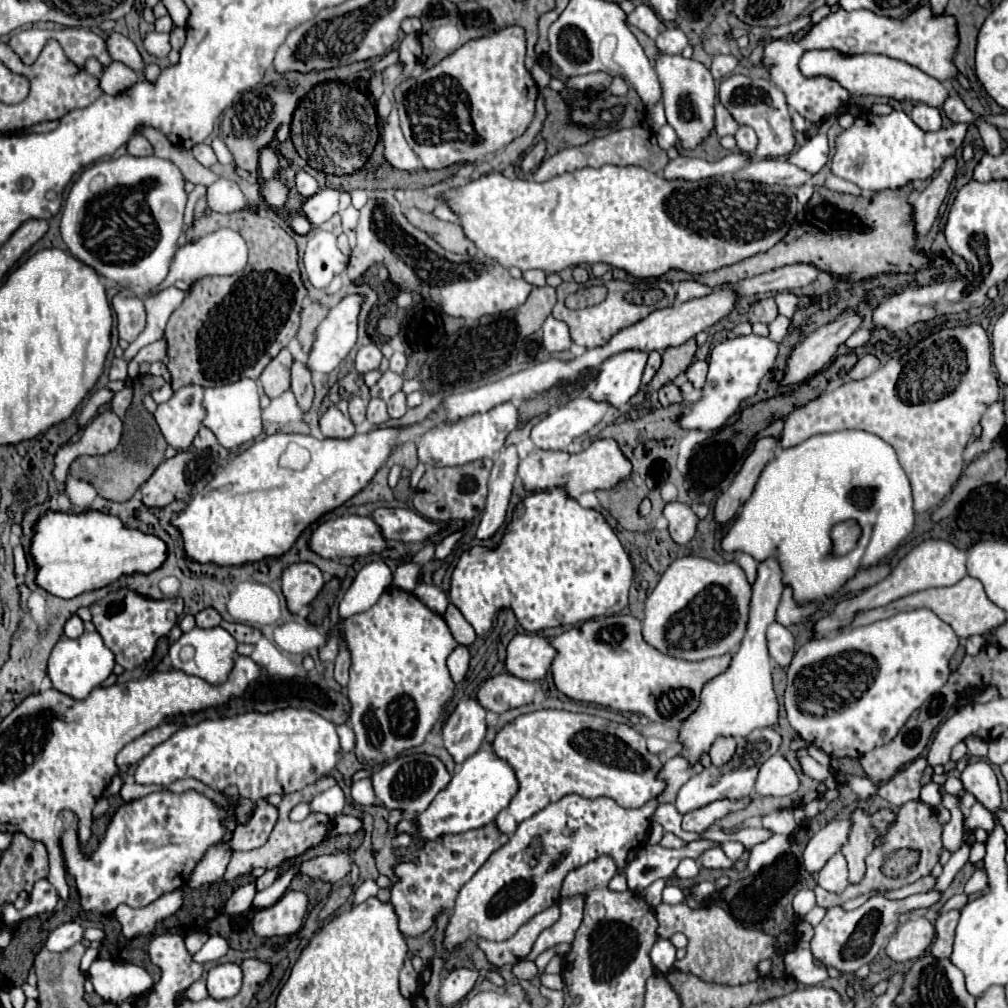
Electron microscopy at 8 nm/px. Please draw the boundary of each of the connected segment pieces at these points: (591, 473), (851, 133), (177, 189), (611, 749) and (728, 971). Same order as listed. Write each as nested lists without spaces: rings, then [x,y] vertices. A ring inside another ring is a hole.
[[[600,439],[594,441],[582,453],[564,453],[564,451],[544,451],[534,449],[530,451],[518,465],[518,477],[526,491],[550,491],[554,487],[564,487],[568,497],[580,497],[586,491],[598,489],[612,489],[618,481],[626,479],[632,471],[630,461],[622,455],[618,443],[614,439]]]
[[[904,111],[888,115],[862,113],[836,137],[836,151],[830,159],[830,171],[836,177],[856,183],[860,189],[882,191],[898,189],[914,179],[928,179],[963,144],[969,123],[956,123],[936,133],[922,131]]]
[[[122,155],[118,159],[106,159],[90,165],[72,185],[62,211],[60,233],[68,251],[84,265],[90,265],[102,279],[122,285],[122,293],[140,299],[148,297],[168,277],[170,261],[174,261],[174,253],[180,249],[184,209],[188,201],[184,185],[186,179],[182,171],[172,161],[156,155]]]
[[[540,709],[534,713],[526,713],[516,717],[512,723],[500,729],[492,743],[494,751],[498,757],[508,761],[518,777],[520,789],[512,803],[498,813],[496,825],[502,833],[512,835],[516,827],[544,809],[550,799],[558,801],[564,795],[576,793],[586,799],[596,799],[596,797],[610,797],[614,799],[620,807],[642,807],[646,801],[658,797],[666,783],[658,777],[662,771],[662,759],[646,749],[646,737],[640,735],[634,727],[630,725],[620,725],[602,717],[586,715],[586,713],[570,713],[570,711],[558,711],[558,709]]]
[[[660,903],[656,907],[656,917],[658,917],[658,935],[664,939],[672,937],[672,931],[680,931],[688,937],[688,947],[686,947],[686,957],[676,961],[674,967],[684,973],[692,973],[700,977],[702,981],[714,981],[722,985],[742,985],[758,979],[758,963],[764,959],[770,959],[776,951],[776,939],[764,931],[758,929],[748,929],[736,919],[724,911],[720,905],[710,903],[700,909],[690,909],[688,903],[678,903],[678,905],[666,905]],[[724,939],[724,953],[720,953],[720,943]]]

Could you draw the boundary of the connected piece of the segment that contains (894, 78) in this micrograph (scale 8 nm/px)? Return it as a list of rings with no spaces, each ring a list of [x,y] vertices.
[[[812,49],[802,55],[798,69],[804,77],[826,77],[830,81],[838,81],[838,85],[842,85],[856,97],[874,95],[874,97],[890,97],[896,101],[920,101],[940,109],[946,97],[950,95],[950,89],[942,81],[926,75],[918,67],[912,67],[904,61],[886,55],[872,55],[872,53],[846,55],[836,49]]]

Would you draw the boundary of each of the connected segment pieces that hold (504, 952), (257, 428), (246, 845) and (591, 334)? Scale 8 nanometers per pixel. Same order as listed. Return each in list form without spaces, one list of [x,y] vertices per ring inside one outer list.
[[[552,905],[550,909],[538,913],[532,921],[528,921],[526,925],[522,925],[520,931],[514,937],[502,941],[502,943],[486,941],[486,939],[476,939],[478,947],[486,953],[486,957],[488,957],[490,963],[494,963],[498,967],[502,967],[502,965],[514,965],[520,959],[528,957],[528,953],[532,951],[532,945],[538,939],[538,935],[546,927],[554,925],[556,919],[558,919],[558,915],[560,915],[558,905]]]
[[[242,379],[236,383],[204,389],[204,407],[206,407],[206,417],[202,421],[204,427],[208,427],[216,435],[218,443],[226,449],[236,449],[244,443],[250,443],[262,433],[258,389],[252,379]]]
[[[264,799],[256,801],[256,805],[258,807],[256,807],[254,815],[250,817],[250,823],[238,825],[232,841],[228,841],[234,851],[248,851],[248,849],[256,849],[256,847],[264,845],[270,831],[274,829],[274,823],[278,819],[276,807],[268,805]]]
[[[612,279],[604,283],[604,285],[608,287],[608,297],[606,297],[602,303],[592,305],[592,307],[586,307],[586,309],[576,309],[576,311],[572,311],[572,309],[566,309],[564,299],[566,299],[568,293],[576,291],[576,283],[562,283],[562,285],[556,289],[556,293],[558,293],[558,303],[556,303],[552,315],[568,325],[568,329],[570,329],[570,337],[572,337],[572,341],[574,341],[576,345],[582,345],[582,347],[588,347],[588,349],[590,349],[590,347],[598,347],[598,345],[606,345],[606,343],[610,341],[610,337],[612,337],[614,333],[618,333],[620,329],[638,323],[640,319],[648,317],[648,315],[650,315],[652,311],[656,311],[656,309],[672,307],[674,297],[676,297],[676,291],[674,291],[672,283],[662,280],[653,280],[649,284],[645,281],[639,283],[642,283],[642,285],[648,285],[648,287],[662,289],[665,295],[664,299],[658,301],[658,303],[654,303],[654,305],[650,305],[650,307],[648,307],[648,305],[634,305],[634,303],[628,303],[625,299],[625,295],[629,290],[634,288],[636,283],[629,284],[626,281]]]

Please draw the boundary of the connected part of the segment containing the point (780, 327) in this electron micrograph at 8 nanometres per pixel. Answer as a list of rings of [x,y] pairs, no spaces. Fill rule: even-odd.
[[[778,315],[770,325],[768,325],[768,329],[770,329],[770,339],[772,341],[776,341],[776,343],[780,343],[784,337],[786,337],[786,329],[788,329],[788,319],[786,317],[782,317],[782,315]]]

